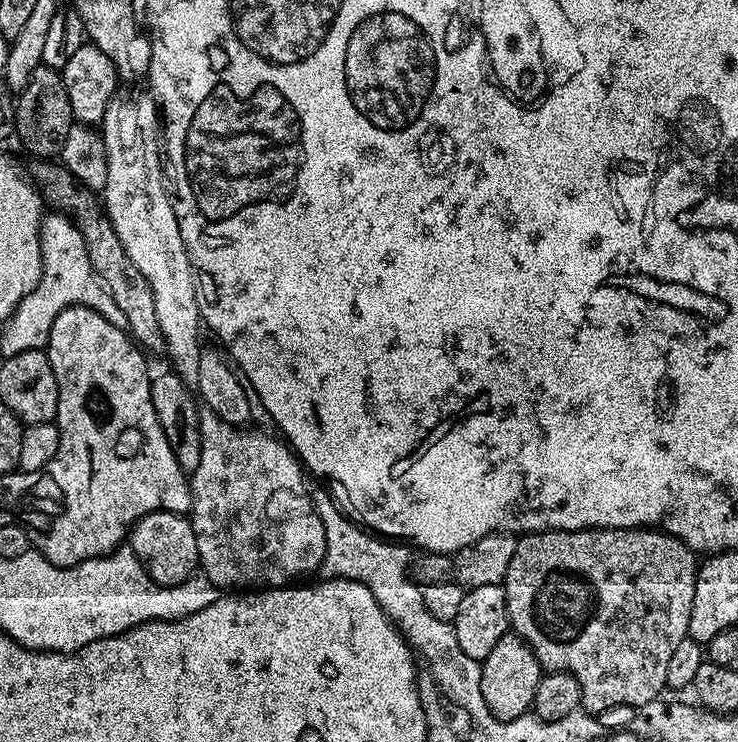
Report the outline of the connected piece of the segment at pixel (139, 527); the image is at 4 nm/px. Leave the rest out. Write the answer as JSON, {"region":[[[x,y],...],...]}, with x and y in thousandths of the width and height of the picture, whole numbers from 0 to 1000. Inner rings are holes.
{"region":[[[205,690],[198,693],[176,718],[176,737],[201,771],[201,778],[211,787],[236,790],[248,782],[267,775],[271,748],[268,747],[268,725],[260,713],[259,699],[241,690]]]}

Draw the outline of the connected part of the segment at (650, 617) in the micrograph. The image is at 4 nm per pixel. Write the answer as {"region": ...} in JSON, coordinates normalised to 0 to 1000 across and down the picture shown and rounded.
{"region":[[[791,712],[786,717],[718,717],[706,721],[699,729],[696,753],[691,756],[691,768],[683,780],[688,840],[698,856],[715,864],[718,876],[729,887],[733,902],[743,906],[771,906],[783,914],[789,930],[786,954],[798,962],[814,962],[828,954],[856,954],[866,957],[885,947],[894,931],[905,927],[902,902],[919,865],[932,856],[935,844],[935,817],[940,817],[940,790],[946,764],[944,745],[939,744],[916,722],[908,722],[888,712]]]}

